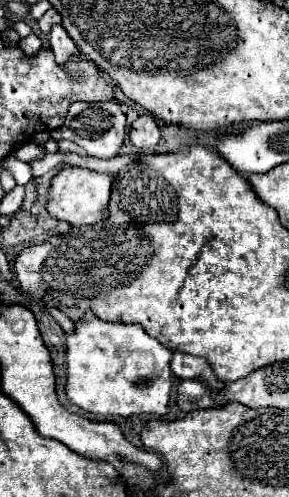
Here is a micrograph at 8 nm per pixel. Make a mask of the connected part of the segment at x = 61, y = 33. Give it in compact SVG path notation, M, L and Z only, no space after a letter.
M55 25L55 27L51 29L51 33L49 33L49 43L51 43L51 49L53 49L53 53L55 53L55 61L57 61L61 67L65 67L65 63L67 63L71 57L79 55L77 45L73 43L73 39L67 35L67 31L65 31L61 25Z

